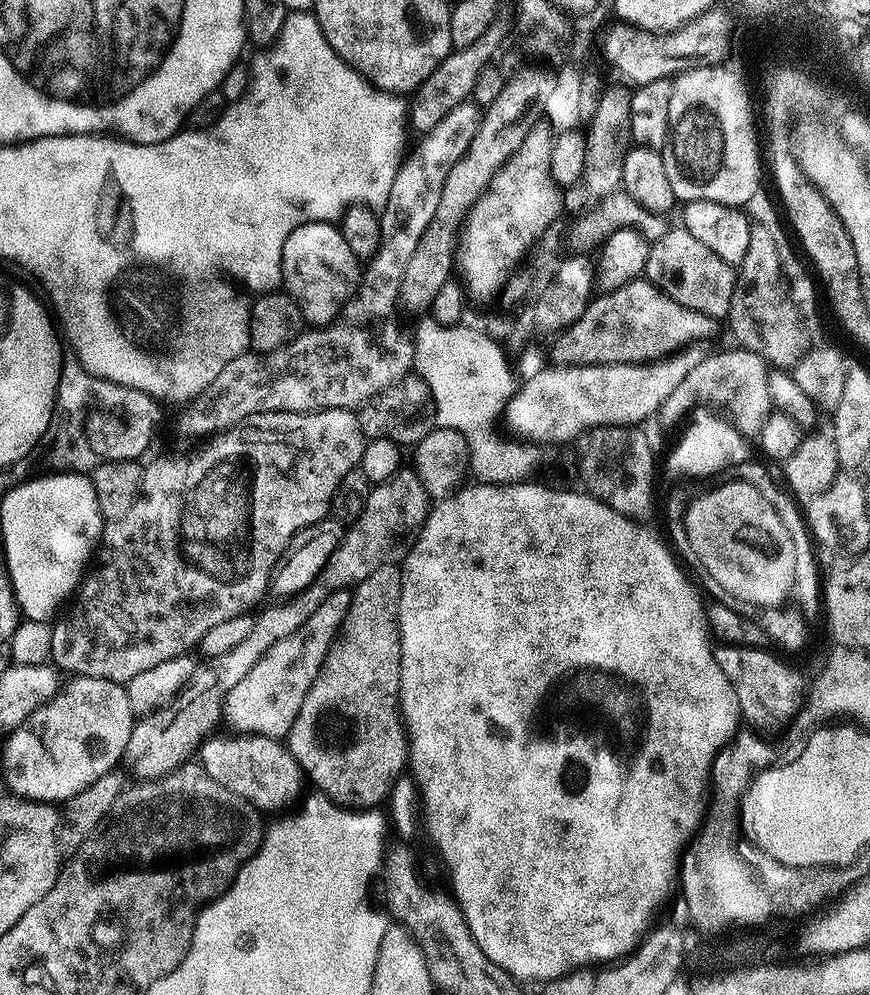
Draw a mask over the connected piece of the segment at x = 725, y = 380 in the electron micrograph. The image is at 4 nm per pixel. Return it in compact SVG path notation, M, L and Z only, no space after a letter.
M732 346L729 352L713 351L705 360L698 362L678 386L674 386L670 396L660 404L654 420L664 428L672 428L680 419L683 421L697 406L725 408L727 419L747 438L755 437L762 430L768 413L773 411L768 389L769 365L761 356L747 352L739 346Z

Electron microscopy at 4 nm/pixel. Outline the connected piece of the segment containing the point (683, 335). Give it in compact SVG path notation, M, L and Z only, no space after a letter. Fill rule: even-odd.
M637 278L618 290L597 295L586 311L553 339L551 363L643 364L663 360L687 345L707 341L712 324L713 317L674 302L647 278Z

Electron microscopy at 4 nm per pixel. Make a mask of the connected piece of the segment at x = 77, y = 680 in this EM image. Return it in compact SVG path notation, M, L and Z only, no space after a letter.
M76 676L52 700L32 713L27 726L9 735L12 737L4 748L4 760L8 763L6 779L13 791L30 800L73 800L86 786L98 782L98 778L124 760L133 725L134 713L124 684Z

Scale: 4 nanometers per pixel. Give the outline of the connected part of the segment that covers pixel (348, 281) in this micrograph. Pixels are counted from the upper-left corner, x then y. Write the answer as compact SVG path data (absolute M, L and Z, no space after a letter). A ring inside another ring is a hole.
M316 220L313 224L298 226L294 234L286 238L286 246L282 246L282 274L283 291L287 292L298 306L304 316L305 325L328 326L343 313L349 300L357 295L362 279L362 264L356 259L354 250L350 250L346 238L335 223Z

